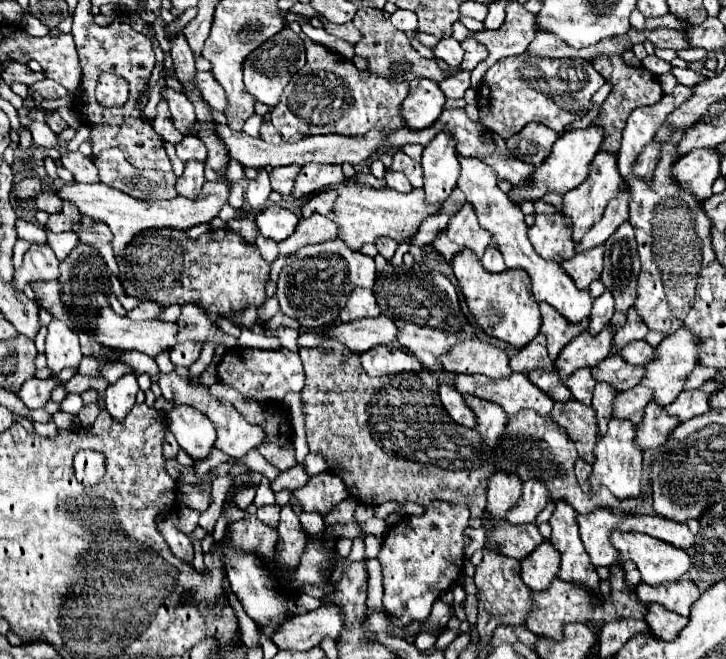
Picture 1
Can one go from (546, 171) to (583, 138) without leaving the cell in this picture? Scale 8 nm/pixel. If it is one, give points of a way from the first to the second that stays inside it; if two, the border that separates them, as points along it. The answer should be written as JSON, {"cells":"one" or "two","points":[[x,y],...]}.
{"cells":"one","points":[[568,156]]}

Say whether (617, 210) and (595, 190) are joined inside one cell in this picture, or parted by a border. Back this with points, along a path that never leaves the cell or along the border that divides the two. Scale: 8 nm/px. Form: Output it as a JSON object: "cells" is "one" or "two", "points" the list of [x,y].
{"cells":"two","points":[[593,226],[594,223],[597,223],[602,218],[608,203],[618,197],[618,195],[621,195],[621,192],[626,189]]}

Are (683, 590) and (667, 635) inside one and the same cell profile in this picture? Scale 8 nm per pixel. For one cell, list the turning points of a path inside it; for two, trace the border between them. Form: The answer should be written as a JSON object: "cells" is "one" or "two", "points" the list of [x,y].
{"cells":"two","points":[[647,606],[654,603],[659,603],[660,605],[666,607],[666,609],[669,609],[674,613],[679,613],[682,617],[685,617],[686,619]]}

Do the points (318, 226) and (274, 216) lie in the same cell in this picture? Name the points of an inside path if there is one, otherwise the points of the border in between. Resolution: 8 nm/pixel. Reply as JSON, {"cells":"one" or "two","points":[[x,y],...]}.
{"cells":"two","points":[[279,242],[294,234],[300,218]]}

